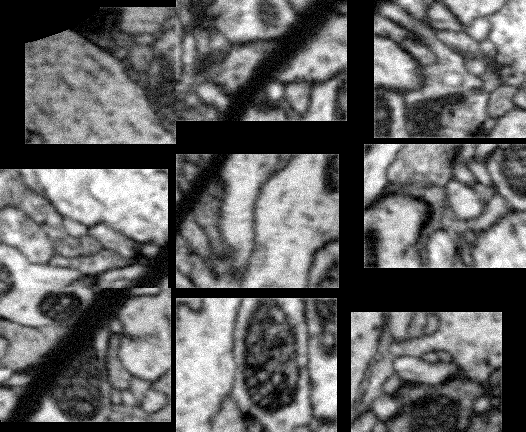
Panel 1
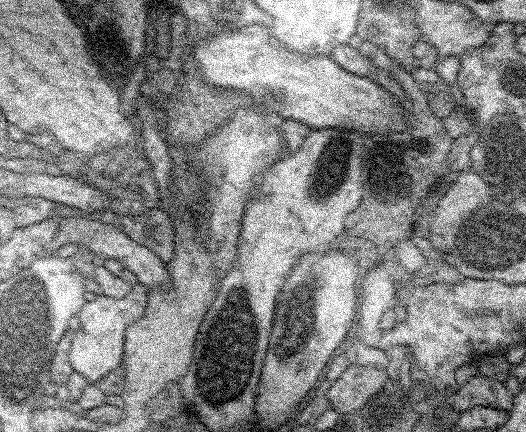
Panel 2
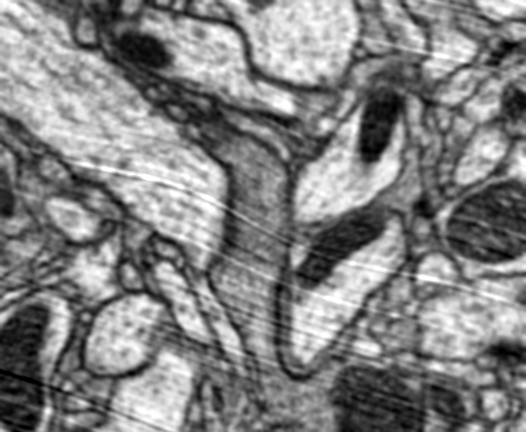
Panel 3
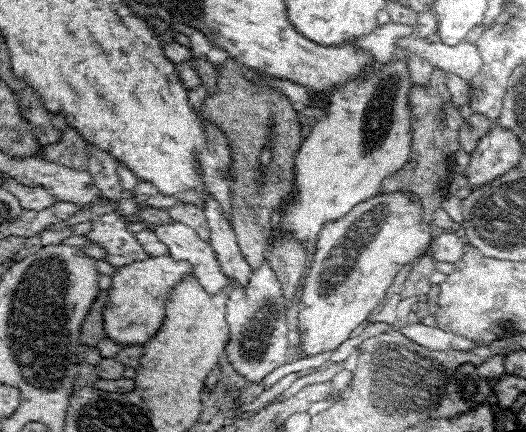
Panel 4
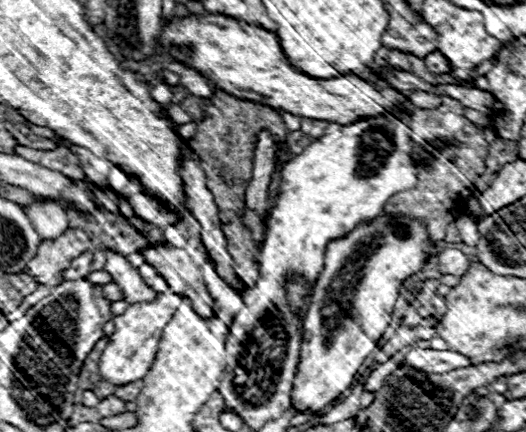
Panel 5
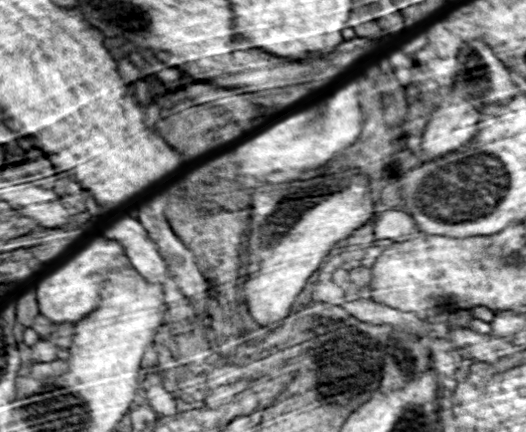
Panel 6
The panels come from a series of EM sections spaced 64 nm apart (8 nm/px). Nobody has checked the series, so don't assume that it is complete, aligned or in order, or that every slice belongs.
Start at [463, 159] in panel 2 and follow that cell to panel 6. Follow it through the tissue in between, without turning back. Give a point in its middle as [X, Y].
[416, 117]

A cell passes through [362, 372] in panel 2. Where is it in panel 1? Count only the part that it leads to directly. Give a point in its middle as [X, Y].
[385, 405]

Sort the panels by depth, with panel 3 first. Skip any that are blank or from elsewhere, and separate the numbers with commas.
3, 6, 4, 5, 1, 2

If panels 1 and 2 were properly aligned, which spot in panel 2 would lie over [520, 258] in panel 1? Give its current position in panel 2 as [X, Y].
[451, 308]

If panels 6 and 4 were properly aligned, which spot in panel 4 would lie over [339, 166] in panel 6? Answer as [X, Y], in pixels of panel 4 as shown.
[395, 183]

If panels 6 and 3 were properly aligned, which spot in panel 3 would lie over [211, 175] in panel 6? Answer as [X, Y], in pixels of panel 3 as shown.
[259, 227]

